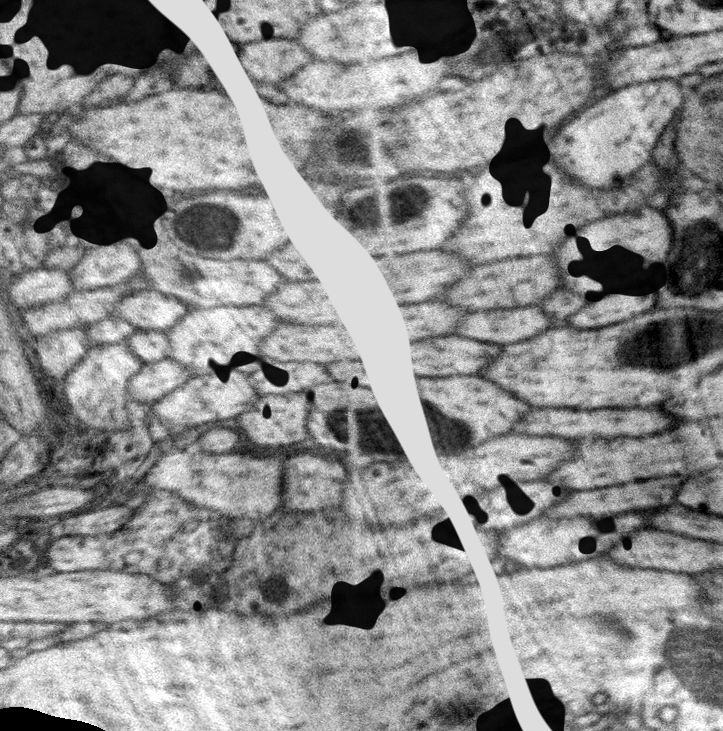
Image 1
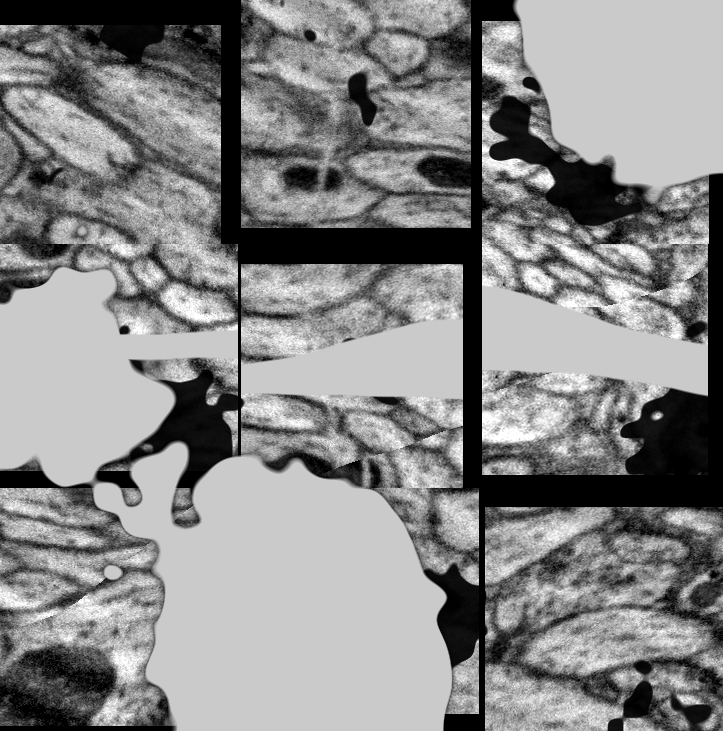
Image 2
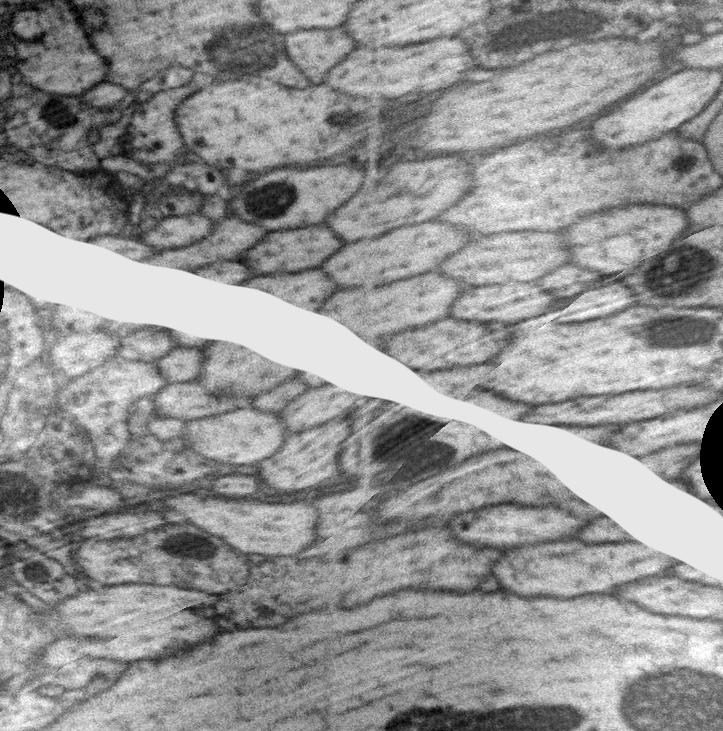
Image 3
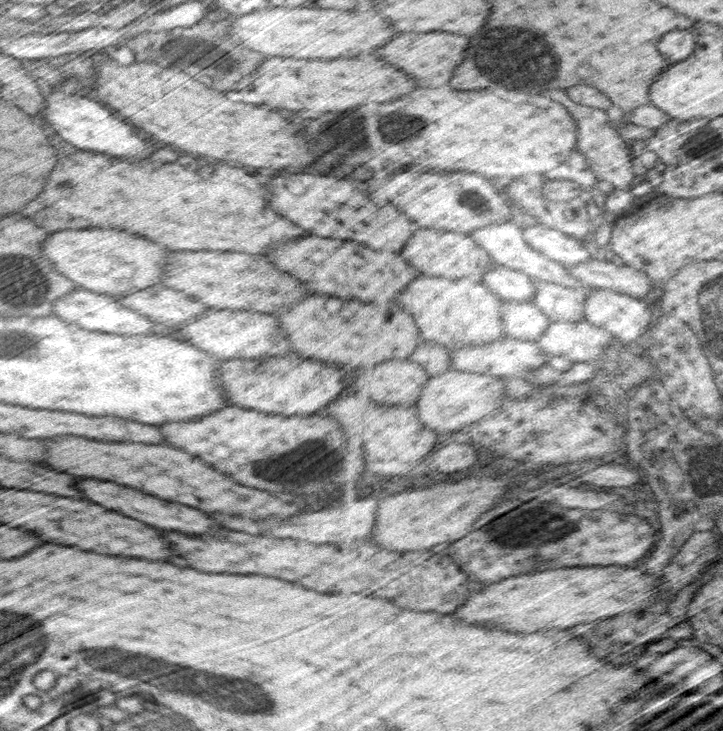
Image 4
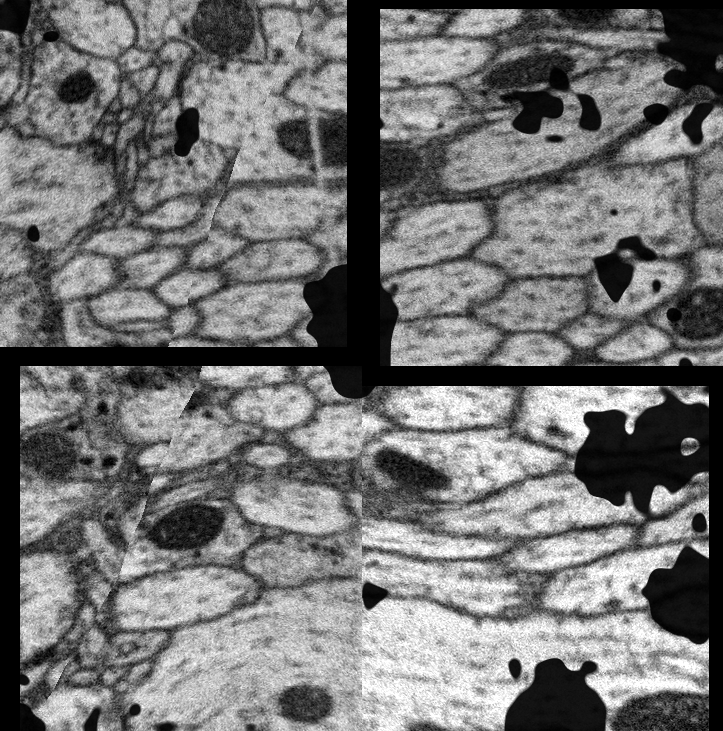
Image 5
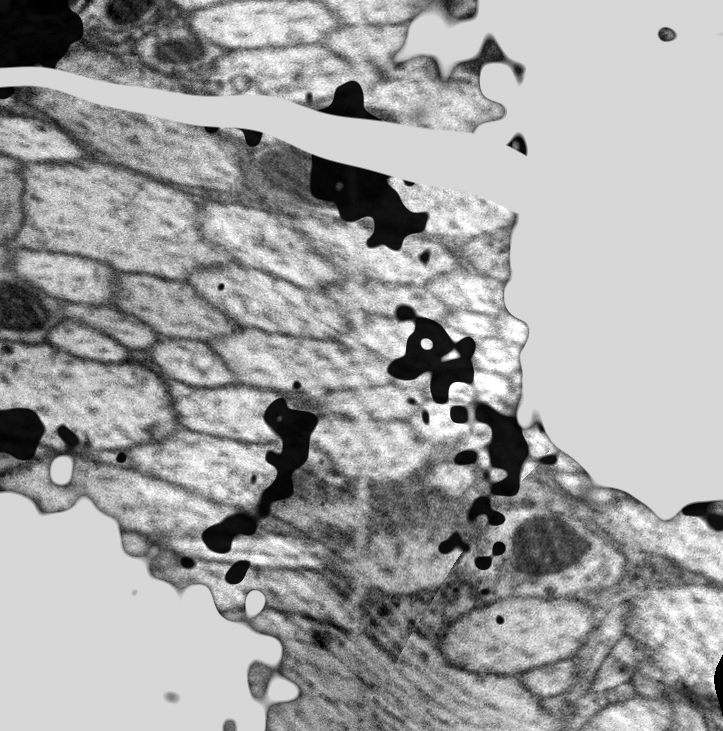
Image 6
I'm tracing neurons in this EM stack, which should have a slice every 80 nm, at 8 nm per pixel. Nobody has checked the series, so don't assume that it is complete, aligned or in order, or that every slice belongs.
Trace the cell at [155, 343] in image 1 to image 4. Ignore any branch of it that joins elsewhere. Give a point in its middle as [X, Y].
[522, 320]

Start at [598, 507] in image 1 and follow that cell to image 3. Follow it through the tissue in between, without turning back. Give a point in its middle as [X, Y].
[671, 463]

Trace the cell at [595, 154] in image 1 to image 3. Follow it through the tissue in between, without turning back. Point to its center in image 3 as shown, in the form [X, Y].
[667, 107]

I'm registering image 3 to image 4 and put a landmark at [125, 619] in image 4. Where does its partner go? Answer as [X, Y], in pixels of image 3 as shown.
[540, 670]

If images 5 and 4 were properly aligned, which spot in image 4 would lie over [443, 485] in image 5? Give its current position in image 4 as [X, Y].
[261, 471]

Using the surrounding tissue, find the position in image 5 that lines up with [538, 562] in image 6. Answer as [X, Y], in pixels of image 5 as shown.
[192, 541]

